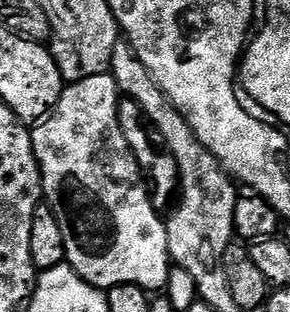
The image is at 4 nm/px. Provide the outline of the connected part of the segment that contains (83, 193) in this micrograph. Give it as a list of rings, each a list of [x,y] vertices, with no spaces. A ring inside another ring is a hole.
[[[112,74],[104,76],[92,76],[66,83],[65,89],[61,91],[59,102],[54,106],[53,111],[40,121],[32,129],[33,153],[37,159],[37,164],[41,168],[41,190],[44,203],[49,205],[49,209],[59,218],[59,226],[63,229],[63,242],[65,243],[65,258],[68,264],[77,271],[84,280],[91,286],[102,290],[108,290],[115,286],[124,284],[134,284],[144,288],[146,292],[156,293],[156,288],[164,289],[169,283],[169,273],[171,271],[171,261],[169,259],[169,247],[167,246],[167,230],[165,220],[160,216],[158,209],[154,208],[151,199],[150,189],[147,187],[147,177],[142,172],[131,146],[127,146],[127,138],[123,138],[123,126],[119,122],[119,106],[123,99],[121,87],[115,82]]]

